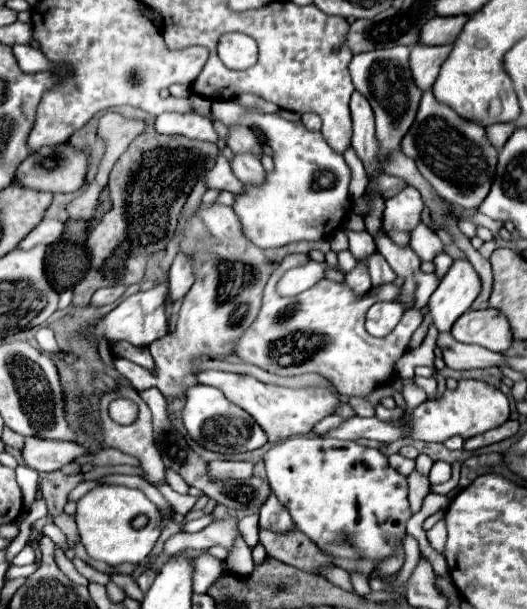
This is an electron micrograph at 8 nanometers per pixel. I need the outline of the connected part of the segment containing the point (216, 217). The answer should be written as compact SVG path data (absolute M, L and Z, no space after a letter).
M215 202L201 204L193 216L185 216L181 212L179 224L183 224L179 252L183 252L193 260L195 284L183 298L177 328L173 334L167 334L148 346L155 360L153 370L141 368L125 358L115 358L115 370L125 376L137 392L157 386L165 398L177 398L185 394L189 386L197 384L195 374L191 370L191 360L195 356L207 356L207 354L227 356L233 352L233 346L237 344L239 336L257 318L267 278L287 254L295 252L309 254L311 250L321 250L323 254L327 254L331 250L327 240L297 242L287 244L283 248L261 250L243 236L235 212L229 206Z

